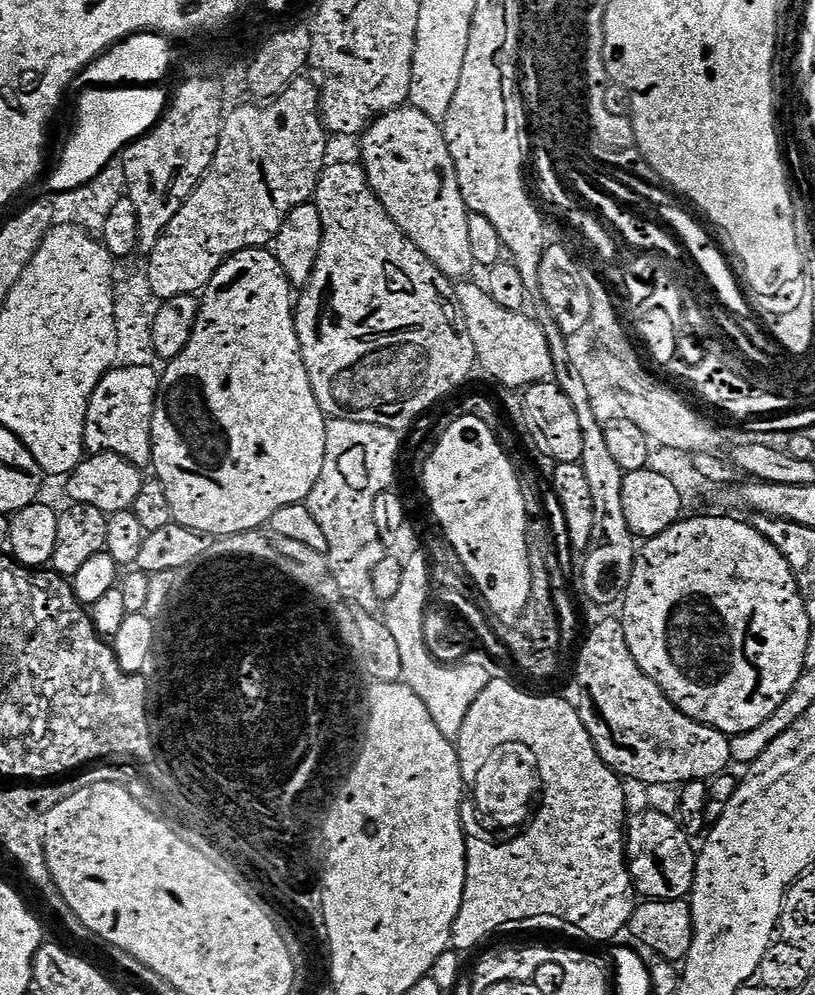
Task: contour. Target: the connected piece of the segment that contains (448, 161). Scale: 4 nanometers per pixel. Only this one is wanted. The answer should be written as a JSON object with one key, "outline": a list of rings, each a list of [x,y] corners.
{"outline":[[[401,106],[376,117],[363,133],[364,145],[360,148],[359,159],[368,174],[368,181],[382,206],[390,214],[390,218],[400,229],[413,240],[431,260],[435,268],[445,276],[457,278],[464,276],[474,268],[472,259],[472,243],[468,229],[468,204],[462,198],[462,190],[458,186],[458,174],[454,166],[454,158],[448,149],[443,127],[431,120],[422,109],[413,106]]]}

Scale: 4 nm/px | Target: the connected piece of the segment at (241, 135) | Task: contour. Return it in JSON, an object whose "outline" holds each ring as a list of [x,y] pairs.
{"outline":[[[297,78],[288,85],[286,91],[280,93],[279,96],[271,97],[267,102],[252,102],[256,104],[244,104],[241,108],[236,108],[227,113],[224,118],[224,125],[220,131],[220,141],[218,142],[218,150],[212,159],[212,165],[208,167],[208,172],[200,180],[197,188],[191,189],[183,197],[182,203],[171,213],[172,216],[163,225],[162,231],[157,235],[155,244],[151,245],[150,252],[152,257],[148,260],[146,271],[150,278],[150,286],[154,286],[154,294],[160,297],[161,301],[169,300],[175,296],[182,294],[199,293],[210,282],[210,278],[214,278],[214,274],[220,269],[230,256],[235,252],[241,252],[247,248],[263,248],[271,245],[276,239],[278,230],[282,226],[282,222],[293,212],[299,204],[307,204],[315,197],[316,184],[320,181],[320,173],[326,167],[328,156],[328,139],[329,133],[324,126],[324,118],[322,112],[322,92],[312,80],[304,80],[305,78]]]}

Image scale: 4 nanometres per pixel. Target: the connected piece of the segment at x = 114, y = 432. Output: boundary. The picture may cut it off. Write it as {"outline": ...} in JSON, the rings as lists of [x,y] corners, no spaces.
{"outline":[[[148,364],[120,367],[114,366],[105,374],[88,403],[84,447],[92,454],[113,452],[137,466],[148,466],[152,462],[152,419],[156,397],[162,392],[162,376]]]}

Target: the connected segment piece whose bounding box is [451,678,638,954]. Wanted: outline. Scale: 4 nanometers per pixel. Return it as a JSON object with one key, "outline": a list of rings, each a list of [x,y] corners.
{"outline":[[[493,678],[474,698],[474,706],[470,706],[470,714],[466,714],[466,722],[462,722],[462,730],[458,737],[458,755],[460,757],[460,767],[471,770],[472,764],[484,756],[484,740],[477,740],[478,736],[520,736],[520,740],[528,740],[528,744],[533,744],[536,752],[540,752],[540,764],[544,764],[544,797],[546,806],[542,806],[542,814],[537,820],[525,828],[520,836],[514,836],[505,839],[505,844],[491,844],[488,840],[472,840],[468,845],[468,857],[466,858],[466,886],[462,894],[462,906],[458,910],[458,918],[454,918],[452,927],[451,947],[461,954],[467,954],[471,948],[482,943],[487,936],[504,928],[507,924],[522,924],[530,918],[559,918],[561,922],[566,922],[566,926],[573,933],[585,936],[588,940],[612,940],[621,931],[627,929],[632,911],[635,910],[638,903],[638,893],[632,883],[632,873],[628,871],[628,857],[626,855],[626,816],[624,820],[624,788],[621,777],[612,771],[612,767],[603,760],[582,722],[577,705],[575,703],[567,704],[560,696],[535,696],[532,692],[523,692],[516,684],[511,684],[508,680]]]}

